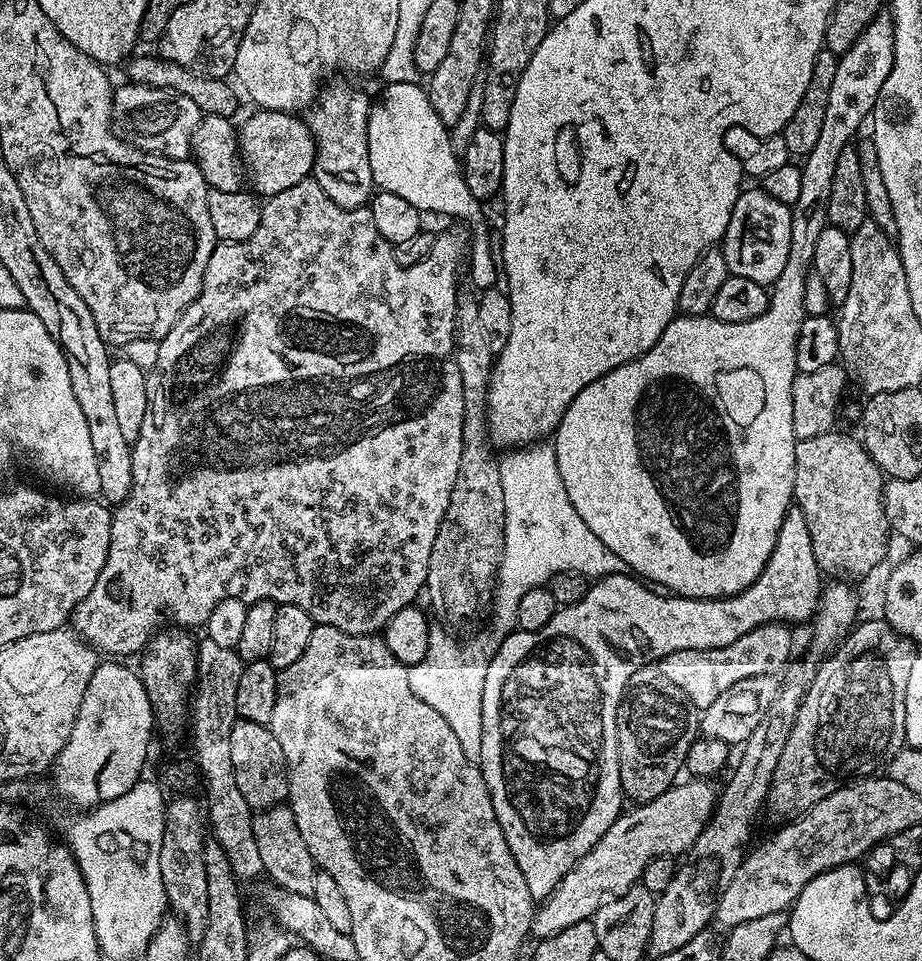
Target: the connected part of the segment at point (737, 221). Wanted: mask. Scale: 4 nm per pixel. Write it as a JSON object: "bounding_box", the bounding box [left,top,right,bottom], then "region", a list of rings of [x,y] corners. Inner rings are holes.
{"bounding_box":[722,188,792,286],"region":[[[756,188],[741,191],[738,202],[734,202],[734,214],[730,214],[730,226],[726,226],[722,251],[731,275],[772,286],[782,274],[782,266],[786,266],[790,254],[792,210],[789,205],[770,198],[768,192]]]}

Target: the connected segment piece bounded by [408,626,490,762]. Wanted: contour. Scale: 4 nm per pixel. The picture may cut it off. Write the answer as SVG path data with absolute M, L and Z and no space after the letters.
M444 626L429 627L428 649L418 663L408 669L410 690L426 702L450 726L462 745L466 758L477 762L484 759L482 754L482 730L484 729L484 687L488 677L490 652L480 644L459 644Z

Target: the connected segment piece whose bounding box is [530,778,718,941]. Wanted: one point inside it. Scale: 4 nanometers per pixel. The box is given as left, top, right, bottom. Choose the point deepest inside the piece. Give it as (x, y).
(668, 825)

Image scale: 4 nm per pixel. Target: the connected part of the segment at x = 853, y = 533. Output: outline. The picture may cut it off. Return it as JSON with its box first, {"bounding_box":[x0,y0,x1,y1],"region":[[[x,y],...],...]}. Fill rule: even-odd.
{"bounding_box":[794,431,890,578],"region":[[[840,431],[797,440],[794,504],[806,518],[821,573],[828,578],[861,578],[887,554],[890,529],[884,513],[886,477],[861,441]]]}

